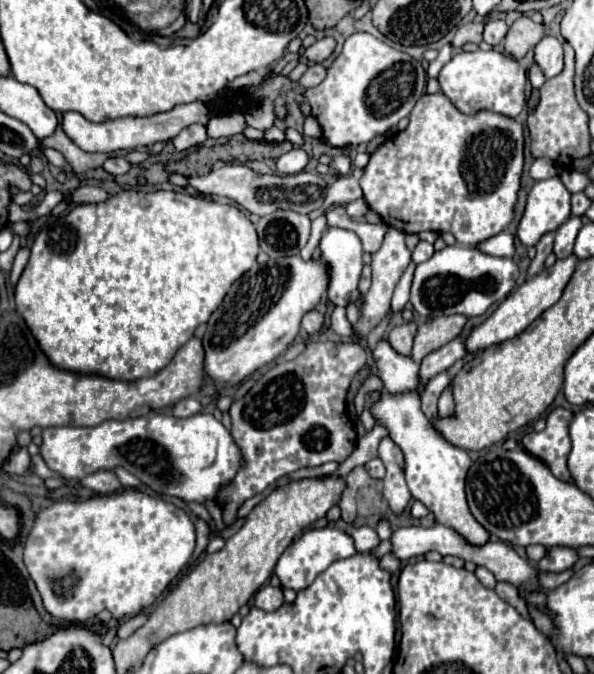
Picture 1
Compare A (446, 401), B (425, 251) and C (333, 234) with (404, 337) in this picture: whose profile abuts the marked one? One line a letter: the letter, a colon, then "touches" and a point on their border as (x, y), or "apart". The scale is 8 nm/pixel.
A: apart
B: apart
C: apart

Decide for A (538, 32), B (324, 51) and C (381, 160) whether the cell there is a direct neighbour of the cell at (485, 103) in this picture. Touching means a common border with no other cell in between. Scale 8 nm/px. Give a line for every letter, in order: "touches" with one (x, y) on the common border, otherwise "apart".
A: touches (509, 55)
B: apart
C: touches (476, 112)

